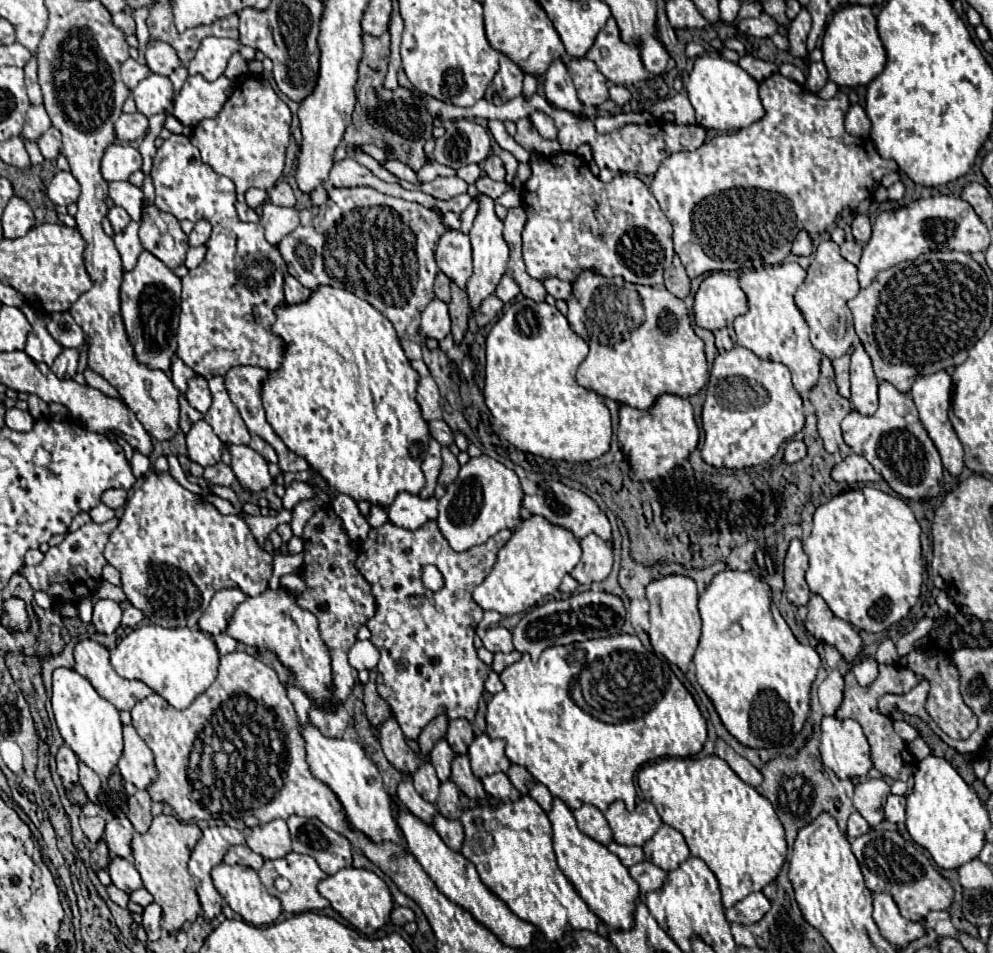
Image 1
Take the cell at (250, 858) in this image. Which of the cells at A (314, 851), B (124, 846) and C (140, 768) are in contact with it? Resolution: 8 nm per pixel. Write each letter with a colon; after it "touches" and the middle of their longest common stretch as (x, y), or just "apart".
A: apart
B: apart
C: apart

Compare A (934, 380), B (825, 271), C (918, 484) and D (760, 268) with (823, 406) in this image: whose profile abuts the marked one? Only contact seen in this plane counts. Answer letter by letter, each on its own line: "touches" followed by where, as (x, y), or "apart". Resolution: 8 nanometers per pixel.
A: apart
B: touches (827, 357)
C: touches (840, 425)
D: touches (818, 374)

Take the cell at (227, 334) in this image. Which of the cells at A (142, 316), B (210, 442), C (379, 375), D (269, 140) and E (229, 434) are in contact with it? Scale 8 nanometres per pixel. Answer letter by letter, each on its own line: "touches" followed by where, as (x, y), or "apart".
A: touches (178, 318)
B: apart
C: touches (277, 337)
D: touches (211, 166)
E: touches (215, 376)

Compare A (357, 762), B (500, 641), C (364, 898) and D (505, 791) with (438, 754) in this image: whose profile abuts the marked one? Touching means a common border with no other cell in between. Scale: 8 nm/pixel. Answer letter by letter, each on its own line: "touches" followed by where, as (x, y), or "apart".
A: apart
B: apart
C: apart
D: apart

